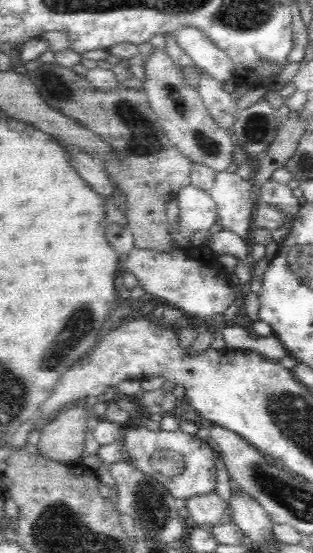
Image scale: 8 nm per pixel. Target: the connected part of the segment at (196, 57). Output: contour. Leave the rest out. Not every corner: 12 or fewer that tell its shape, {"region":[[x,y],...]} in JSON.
{"region":[[181,27],[177,44],[195,67],[223,83],[233,62],[201,29]]}

